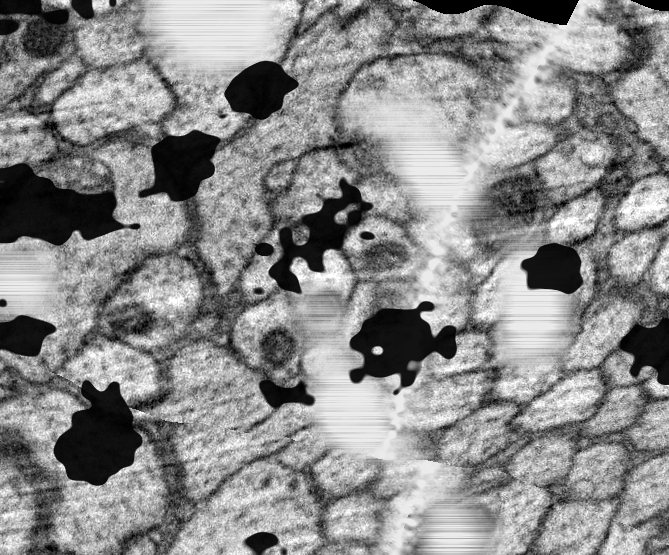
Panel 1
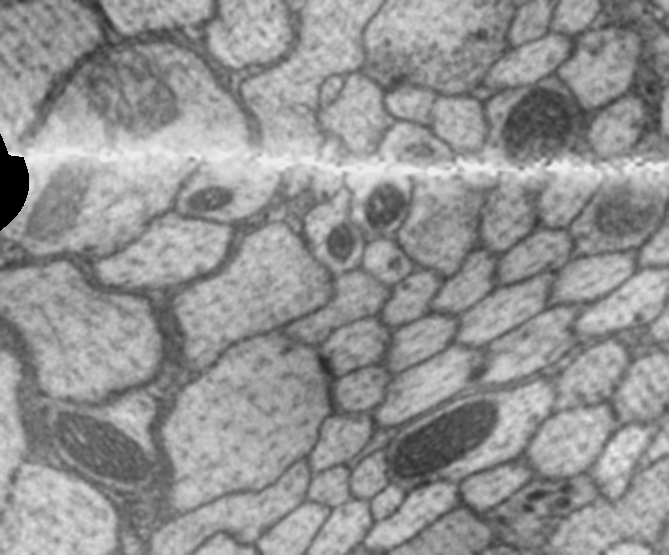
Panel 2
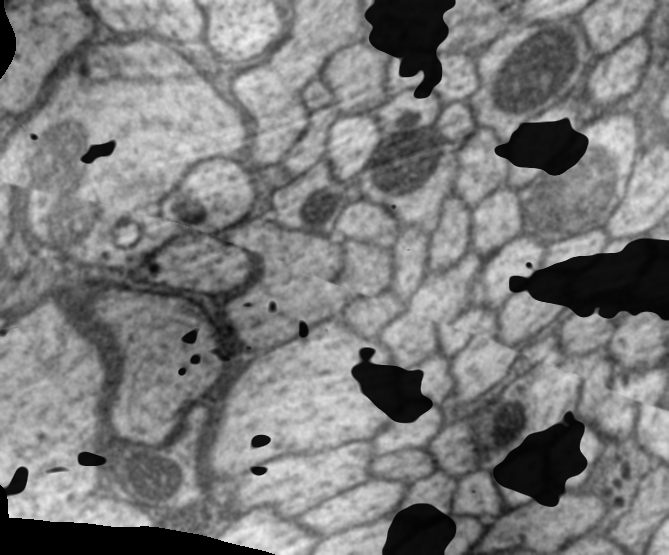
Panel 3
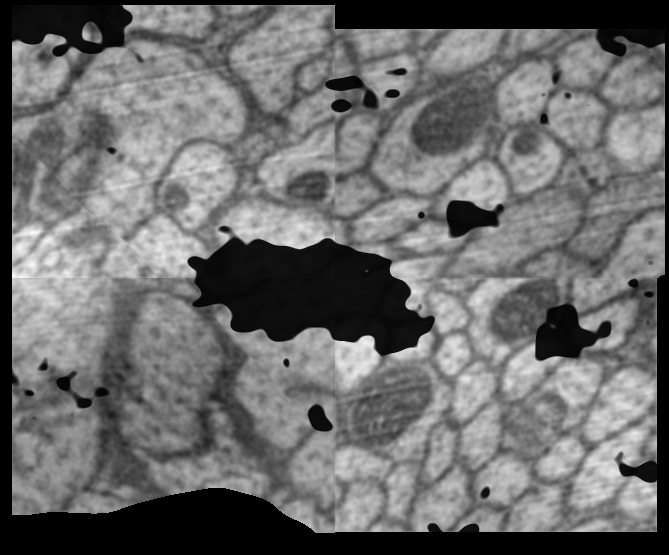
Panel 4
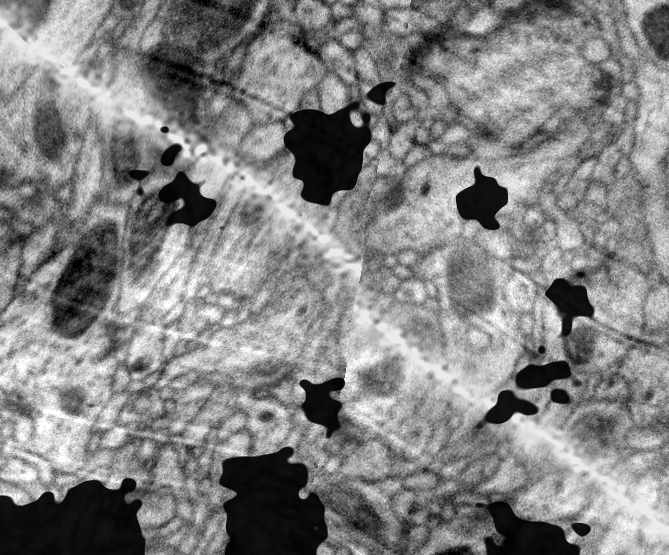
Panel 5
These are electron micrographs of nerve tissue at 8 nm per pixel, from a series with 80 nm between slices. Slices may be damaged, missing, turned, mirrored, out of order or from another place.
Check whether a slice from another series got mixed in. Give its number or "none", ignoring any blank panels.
5

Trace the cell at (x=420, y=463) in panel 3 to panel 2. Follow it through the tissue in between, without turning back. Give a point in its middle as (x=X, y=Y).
(x=334, y=486)

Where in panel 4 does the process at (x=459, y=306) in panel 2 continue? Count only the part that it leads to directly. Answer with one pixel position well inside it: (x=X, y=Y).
(x=443, y=443)

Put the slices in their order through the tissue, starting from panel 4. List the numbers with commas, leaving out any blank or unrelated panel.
4, 3, 1, 2

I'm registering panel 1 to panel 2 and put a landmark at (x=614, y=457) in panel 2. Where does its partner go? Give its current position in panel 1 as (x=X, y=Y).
(x=606, y=553)

